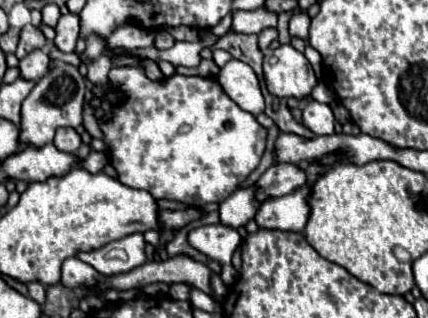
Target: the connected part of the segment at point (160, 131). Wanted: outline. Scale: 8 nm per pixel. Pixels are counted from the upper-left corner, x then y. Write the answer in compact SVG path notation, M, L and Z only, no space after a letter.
M113 68L109 78L127 94L127 100L113 108L115 118L109 124L101 124L99 102L93 100L91 104L97 108L99 126L105 134L111 164L117 170L121 184L147 190L153 198L167 198L187 206L203 206L209 202L223 202L237 190L237 184L259 166L265 152L267 130L255 120L253 114L241 110L223 92L215 78L175 74L161 82L151 82L147 80L143 68Z

